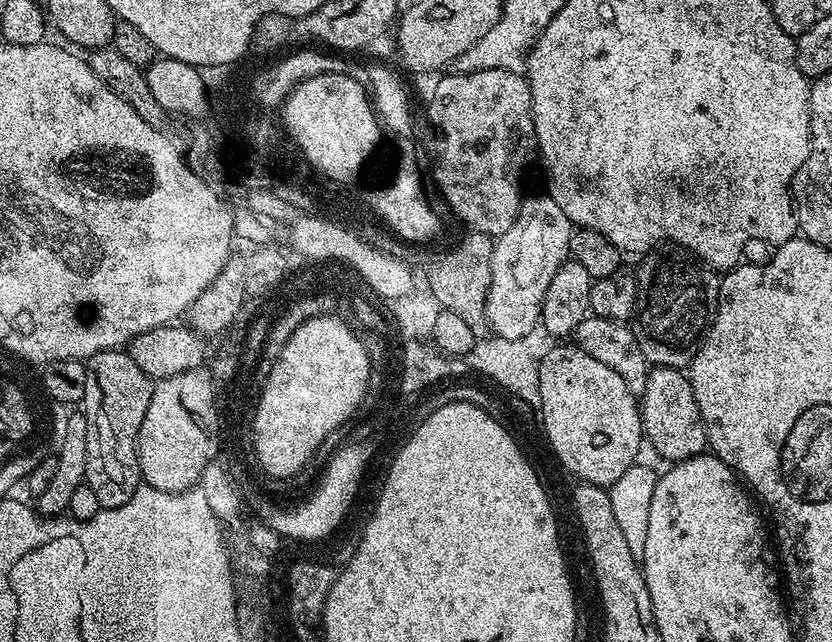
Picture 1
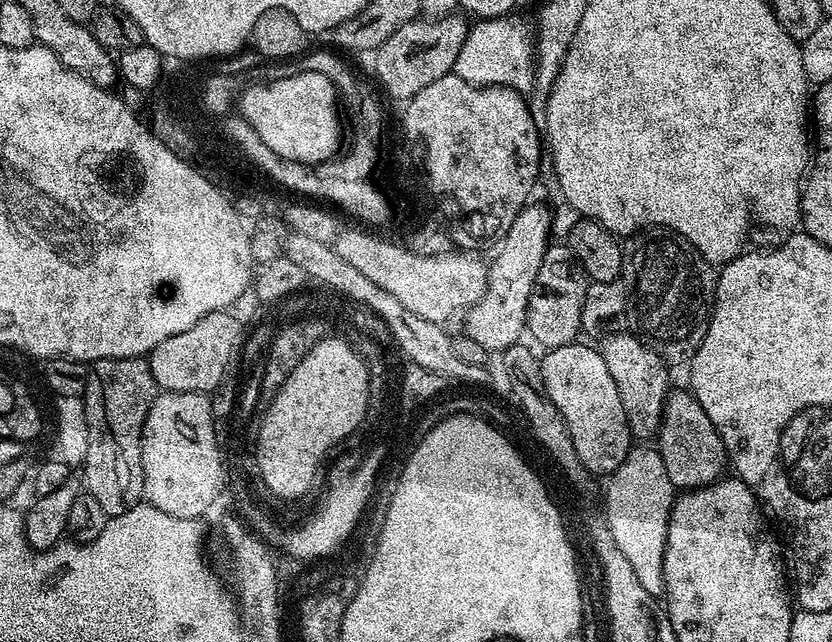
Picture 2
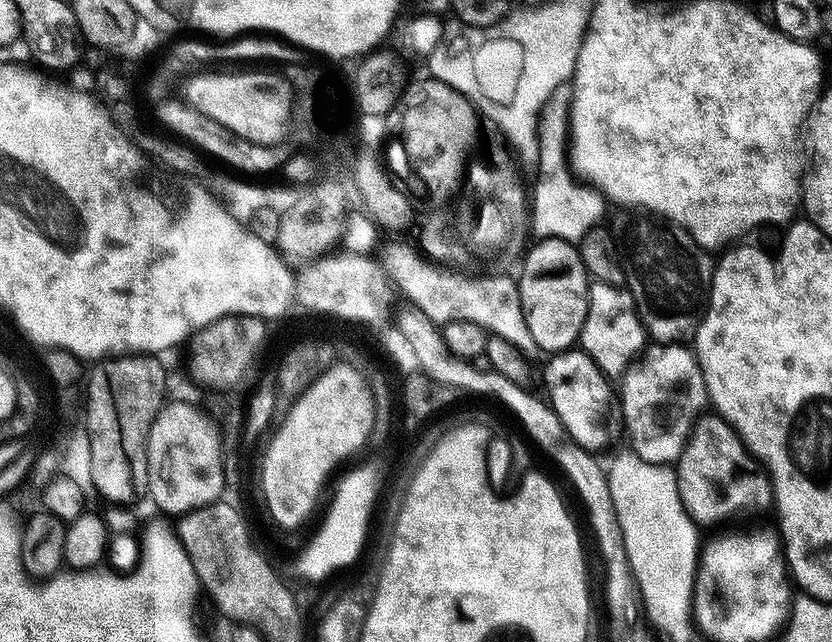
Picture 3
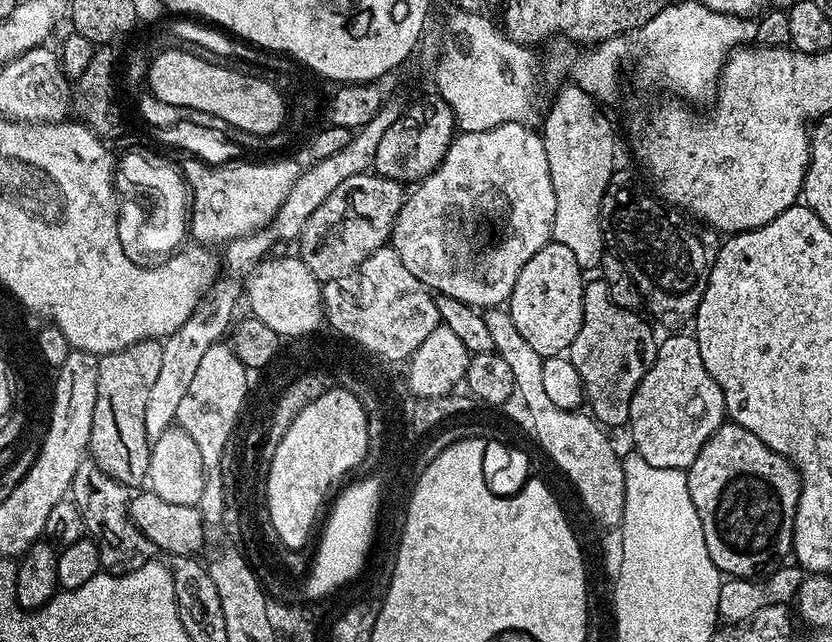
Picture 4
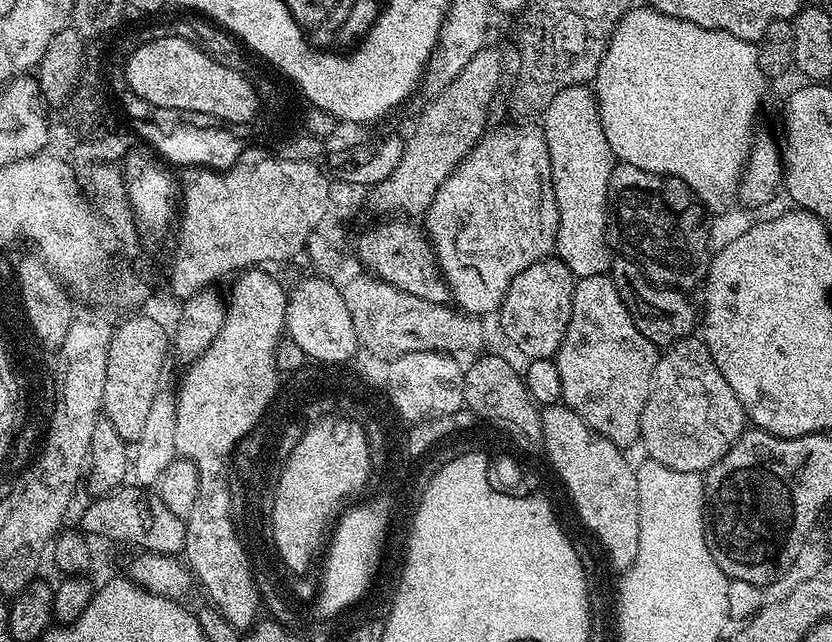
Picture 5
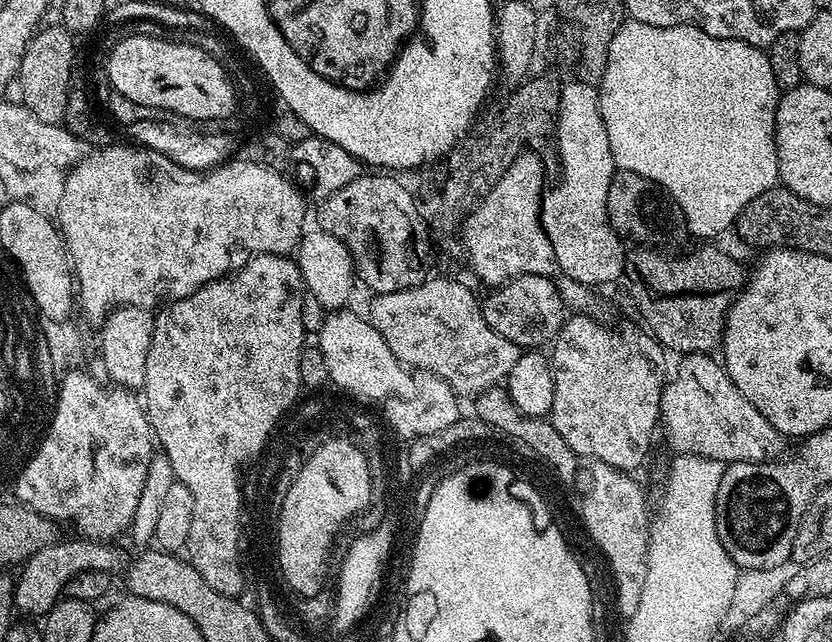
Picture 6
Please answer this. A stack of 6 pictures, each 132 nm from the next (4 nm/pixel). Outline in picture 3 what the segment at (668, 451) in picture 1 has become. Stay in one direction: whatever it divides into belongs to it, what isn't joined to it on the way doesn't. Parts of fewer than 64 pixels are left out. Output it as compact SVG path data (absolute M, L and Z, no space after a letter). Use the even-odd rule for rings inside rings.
M701 415L693 424L674 471L682 506L697 525L716 524L743 508L764 508L772 504L767 475L749 455L740 436L718 415Z

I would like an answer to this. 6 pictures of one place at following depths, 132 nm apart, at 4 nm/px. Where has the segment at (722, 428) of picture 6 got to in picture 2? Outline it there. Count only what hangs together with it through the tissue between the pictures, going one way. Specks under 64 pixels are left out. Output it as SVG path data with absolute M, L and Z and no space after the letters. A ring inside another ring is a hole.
M612 332L601 338L598 351L602 362L606 362L606 370L610 370L610 378L614 378L614 386L618 386L618 394L622 398L633 437L655 437L660 431L664 403L667 402L670 391L669 365L663 356L659 356L639 335L636 336L631 336L628 332Z

